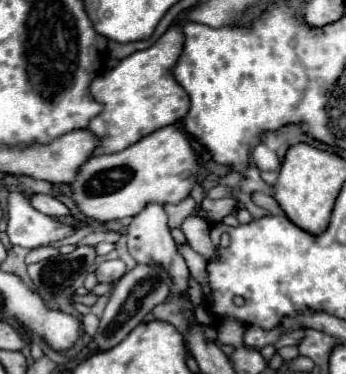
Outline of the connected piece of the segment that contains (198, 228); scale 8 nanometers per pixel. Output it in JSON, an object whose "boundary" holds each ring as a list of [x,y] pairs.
{"boundary":[[[195,214],[185,218],[185,222],[181,226],[181,230],[187,238],[187,244],[195,252],[199,252],[205,260],[211,260],[215,256],[215,252],[213,252],[215,248],[213,248],[211,238],[209,238],[209,228],[211,228],[211,224],[207,220],[203,220],[201,216],[195,216]]]}

